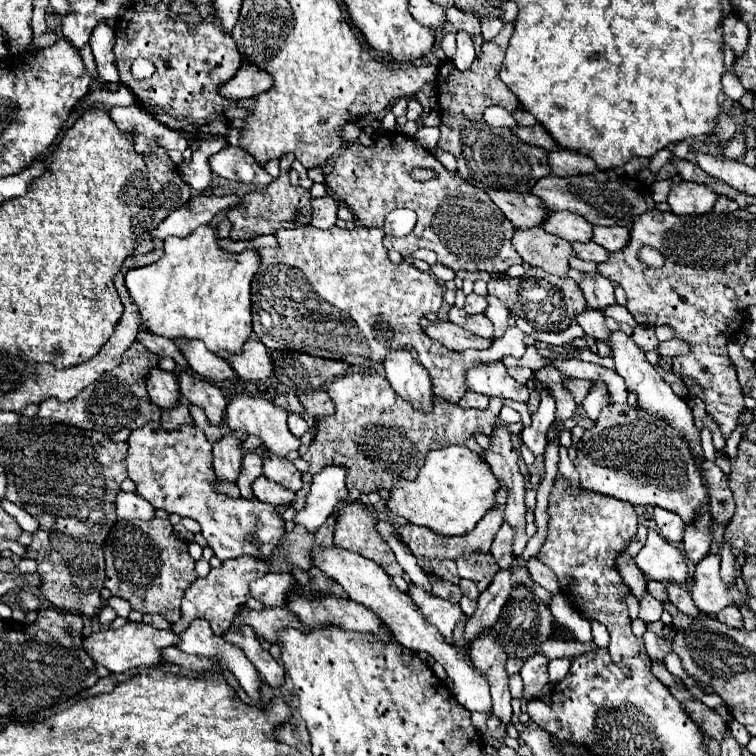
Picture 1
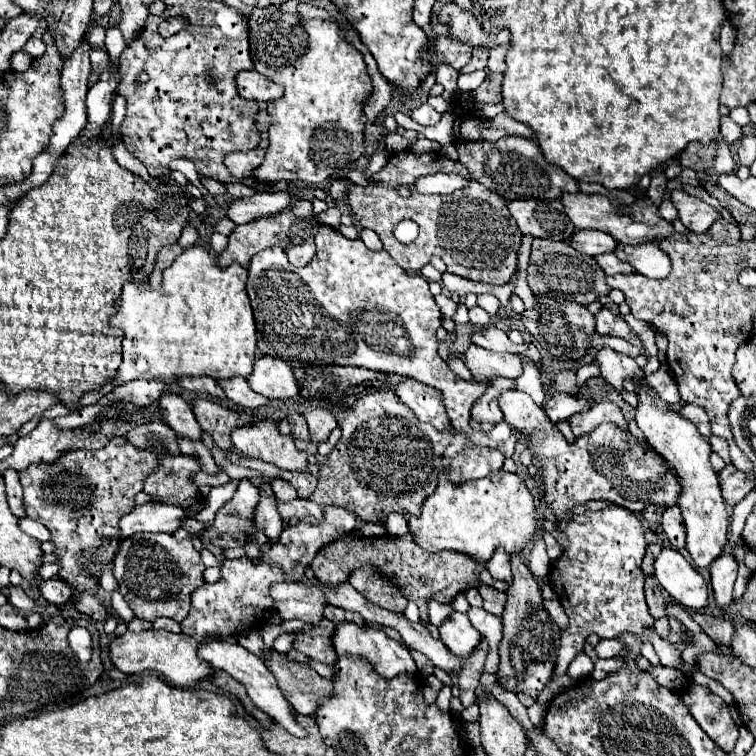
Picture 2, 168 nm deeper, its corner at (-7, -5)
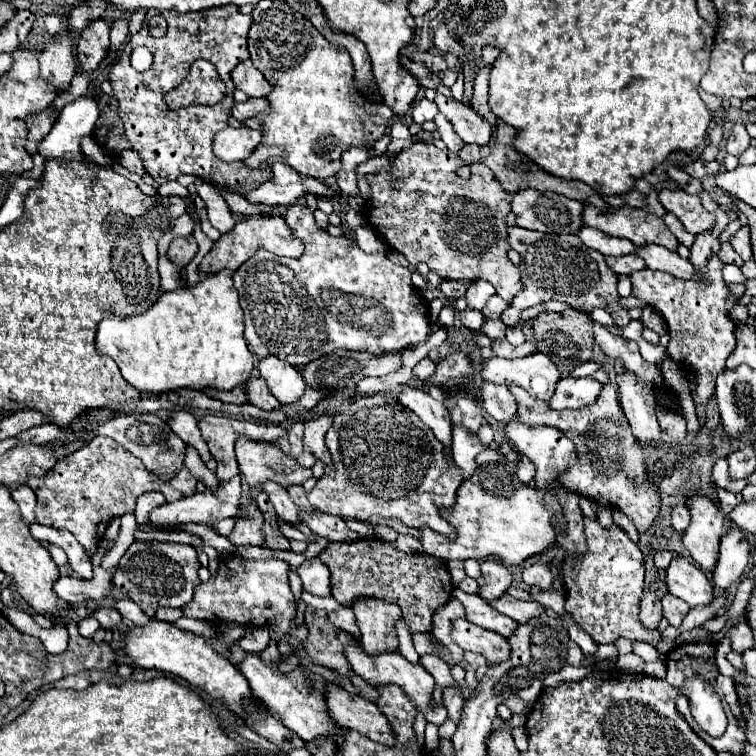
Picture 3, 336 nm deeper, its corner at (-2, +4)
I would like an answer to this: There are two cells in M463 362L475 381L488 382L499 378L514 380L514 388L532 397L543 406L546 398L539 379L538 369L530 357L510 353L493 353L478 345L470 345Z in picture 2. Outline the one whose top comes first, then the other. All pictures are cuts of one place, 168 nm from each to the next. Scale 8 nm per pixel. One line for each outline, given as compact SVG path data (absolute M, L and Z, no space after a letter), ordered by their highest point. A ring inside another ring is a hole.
M470 345L463 362L475 381L488 382L499 378L516 380L522 376L526 362L510 353L493 353L478 345Z
M521 356L521 360L526 362L526 364L522 376L514 380L514 388L530 395L536 405L543 406L546 394L542 390L538 369L533 366L530 357Z

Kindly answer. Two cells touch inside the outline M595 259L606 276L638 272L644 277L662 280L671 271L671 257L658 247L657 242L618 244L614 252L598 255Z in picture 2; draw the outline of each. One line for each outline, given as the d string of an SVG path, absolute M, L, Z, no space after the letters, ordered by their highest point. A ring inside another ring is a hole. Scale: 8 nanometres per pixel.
M657 242L618 244L614 254L625 263L630 263L635 272L650 279L662 280L671 271L671 257L658 247Z
M614 252L598 255L595 259L598 265L602 267L604 273L606 273L606 276L618 274L630 275L635 272L634 267L630 263L625 263L625 261L619 259Z

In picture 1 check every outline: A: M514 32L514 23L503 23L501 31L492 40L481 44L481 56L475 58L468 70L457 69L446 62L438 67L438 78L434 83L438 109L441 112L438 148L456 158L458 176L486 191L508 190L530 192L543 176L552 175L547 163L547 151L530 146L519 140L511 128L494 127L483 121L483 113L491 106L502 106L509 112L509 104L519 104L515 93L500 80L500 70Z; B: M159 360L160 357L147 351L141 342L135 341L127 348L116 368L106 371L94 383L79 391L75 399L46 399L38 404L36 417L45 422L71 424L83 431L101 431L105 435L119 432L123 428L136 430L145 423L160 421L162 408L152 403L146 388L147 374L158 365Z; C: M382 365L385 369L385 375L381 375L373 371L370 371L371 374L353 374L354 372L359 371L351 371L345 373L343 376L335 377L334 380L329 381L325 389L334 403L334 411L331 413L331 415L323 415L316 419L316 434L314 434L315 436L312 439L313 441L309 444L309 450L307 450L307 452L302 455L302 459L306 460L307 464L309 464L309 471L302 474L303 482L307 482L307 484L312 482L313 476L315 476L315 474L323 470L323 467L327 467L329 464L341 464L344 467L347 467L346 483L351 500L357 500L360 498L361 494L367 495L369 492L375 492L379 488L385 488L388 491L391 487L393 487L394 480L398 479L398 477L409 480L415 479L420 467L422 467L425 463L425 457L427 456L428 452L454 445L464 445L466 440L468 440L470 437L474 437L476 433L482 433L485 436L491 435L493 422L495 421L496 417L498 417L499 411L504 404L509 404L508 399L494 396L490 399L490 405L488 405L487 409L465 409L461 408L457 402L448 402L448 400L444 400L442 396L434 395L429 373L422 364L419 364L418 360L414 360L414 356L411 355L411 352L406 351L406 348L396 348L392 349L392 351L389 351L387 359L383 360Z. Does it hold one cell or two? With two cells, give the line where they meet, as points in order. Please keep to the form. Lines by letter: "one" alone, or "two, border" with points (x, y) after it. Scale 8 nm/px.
A: one
B: one
C: two, border (385, 374), (385, 378), (398, 395), (423, 411), (430, 410), (431, 398), (434, 395)

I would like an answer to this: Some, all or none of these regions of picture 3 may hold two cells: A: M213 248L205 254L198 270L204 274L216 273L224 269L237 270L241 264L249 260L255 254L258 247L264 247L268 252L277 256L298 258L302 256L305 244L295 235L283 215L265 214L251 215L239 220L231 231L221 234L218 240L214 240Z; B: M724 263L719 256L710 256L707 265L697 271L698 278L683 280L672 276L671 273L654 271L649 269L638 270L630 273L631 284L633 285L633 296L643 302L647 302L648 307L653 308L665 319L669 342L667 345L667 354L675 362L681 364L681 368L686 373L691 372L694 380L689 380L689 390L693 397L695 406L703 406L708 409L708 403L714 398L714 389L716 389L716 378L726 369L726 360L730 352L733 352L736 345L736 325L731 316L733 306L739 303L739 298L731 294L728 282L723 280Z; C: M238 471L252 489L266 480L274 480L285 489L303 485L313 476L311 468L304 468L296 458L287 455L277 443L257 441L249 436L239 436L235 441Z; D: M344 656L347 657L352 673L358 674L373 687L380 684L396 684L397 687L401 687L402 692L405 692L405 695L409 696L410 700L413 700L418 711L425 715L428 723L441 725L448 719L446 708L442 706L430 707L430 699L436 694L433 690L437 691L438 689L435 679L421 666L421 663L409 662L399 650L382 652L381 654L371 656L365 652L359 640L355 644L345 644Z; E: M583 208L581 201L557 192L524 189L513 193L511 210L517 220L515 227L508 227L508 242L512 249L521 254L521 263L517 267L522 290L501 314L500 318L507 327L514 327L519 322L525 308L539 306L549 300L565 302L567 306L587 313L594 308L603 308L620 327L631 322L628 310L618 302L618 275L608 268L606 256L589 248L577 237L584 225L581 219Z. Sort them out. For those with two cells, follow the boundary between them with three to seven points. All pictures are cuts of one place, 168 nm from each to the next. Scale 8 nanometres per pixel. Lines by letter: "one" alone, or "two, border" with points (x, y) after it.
A: one
B: one
C: one
D: one
E: two, border (516, 226), (542, 232), (576, 233)

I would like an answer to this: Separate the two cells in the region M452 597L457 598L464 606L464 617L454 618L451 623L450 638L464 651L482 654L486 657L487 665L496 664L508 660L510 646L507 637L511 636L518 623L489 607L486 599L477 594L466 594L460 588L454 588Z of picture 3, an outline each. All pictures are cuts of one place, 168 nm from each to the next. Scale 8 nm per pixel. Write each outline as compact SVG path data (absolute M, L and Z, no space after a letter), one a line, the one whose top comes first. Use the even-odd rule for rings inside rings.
M457 587L454 588L452 597L457 598L464 606L464 618L485 630L497 632L497 634L507 639L518 626L518 623L512 618L508 618L498 610L490 608L489 604L486 604L486 599L481 597L479 593L466 594Z
M464 617L454 618L450 638L464 651L484 655L487 665L504 662L510 656L510 646L504 636L472 624Z

